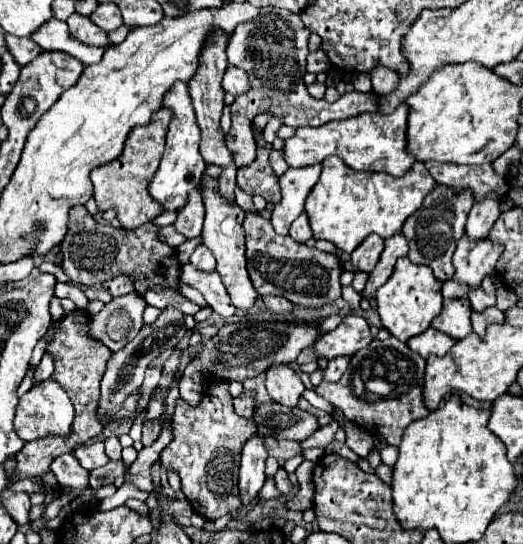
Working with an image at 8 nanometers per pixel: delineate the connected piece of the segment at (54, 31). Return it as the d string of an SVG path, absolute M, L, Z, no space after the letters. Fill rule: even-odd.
M51 18L49 22L45 22L45 26L41 26L41 30L37 30L37 34L33 34L31 40L37 42L41 46L41 50L67 52L67 54L75 56L77 60L81 60L85 66L101 62L103 52L105 52L103 48L87 46L87 44L79 42L77 38L73 38L67 22L57 20L57 18Z

